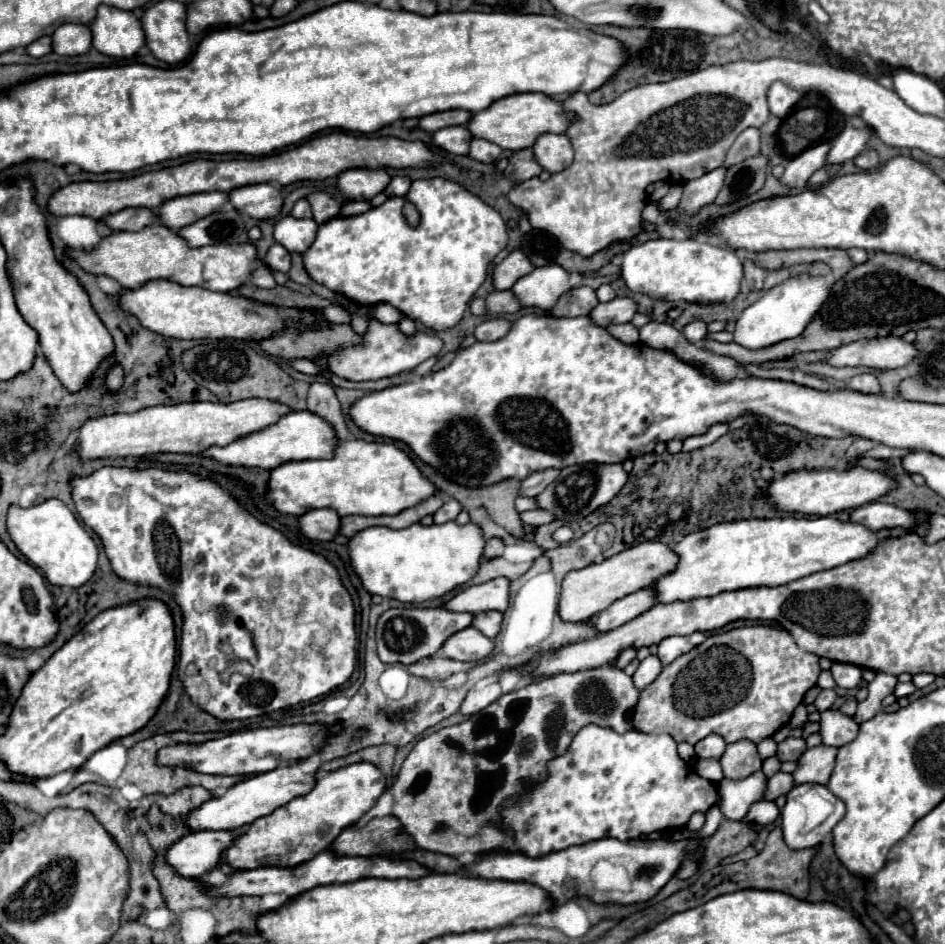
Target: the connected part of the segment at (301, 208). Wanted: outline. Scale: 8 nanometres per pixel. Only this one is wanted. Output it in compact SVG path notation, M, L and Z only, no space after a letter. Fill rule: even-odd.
M300 198L294 208L292 208L292 216L294 218L312 218L312 210L310 210L310 204L306 198Z

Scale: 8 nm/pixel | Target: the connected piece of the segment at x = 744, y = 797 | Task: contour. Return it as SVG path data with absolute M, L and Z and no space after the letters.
M762 770L742 778L742 780L730 780L722 778L720 780L720 810L728 820L742 820L748 812L748 808L754 802L760 802L766 792L768 778L764 776Z

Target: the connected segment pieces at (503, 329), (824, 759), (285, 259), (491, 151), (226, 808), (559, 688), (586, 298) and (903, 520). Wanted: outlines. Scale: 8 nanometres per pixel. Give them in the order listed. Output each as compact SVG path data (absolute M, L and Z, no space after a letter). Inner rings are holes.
M492 318L492 320L486 320L482 322L474 336L476 340L482 340L482 342L492 342L492 340L500 340L502 336L506 336L512 328L512 322L506 320L506 318Z
M824 744L806 750L798 760L798 770L794 772L796 784L804 784L804 782L826 784L836 764L836 754L838 754L838 748L824 746Z
M274 244L266 258L264 258L266 266L270 266L272 270L280 270L280 272L288 272L290 270L290 252L282 246L282 244Z
M474 138L472 144L470 144L470 156L476 158L476 160L480 160L480 162L486 162L486 164L496 162L500 154L502 154L502 148L496 146L496 144L492 144L492 142L488 142L488 140Z
M294 762L292 766L284 766L272 772L264 772L264 774L256 774L250 780L238 782L236 786L228 788L228 792L220 798L212 798L206 804L202 804L200 808L196 808L188 818L186 824L188 828L196 830L238 830L244 824L250 824L262 816L272 814L276 808L288 804L290 800L308 794L316 784L316 774L310 772L302 772L302 764Z
M600 666L574 674L556 674L522 690L504 694L482 712L470 716L466 722L442 728L416 742L390 788L390 794L394 798L392 814L404 824L406 832L412 834L422 850L460 856L464 852L482 854L498 846L514 848L512 838L496 828L496 824L500 822L498 806L502 804L502 800L506 796L520 794L524 784L532 786L542 780L546 762L562 754L562 750L570 746L574 734L582 726L594 722L618 732L630 730L632 726L626 720L626 710L630 710L636 702L638 690L634 688L632 678L616 666Z
M580 286L564 292L554 304L552 314L554 316L588 316L596 304L598 304L596 290L588 286Z
M886 502L864 504L864 506L850 512L850 520L860 522L870 530L882 530L882 528L892 528L892 526L914 528L914 524L916 524L914 516L908 510L896 508Z

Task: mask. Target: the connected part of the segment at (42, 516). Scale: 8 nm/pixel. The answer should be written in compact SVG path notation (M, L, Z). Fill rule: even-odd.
M50 498L30 508L10 506L6 526L16 548L46 574L50 584L80 588L92 578L98 564L98 546L62 500Z

